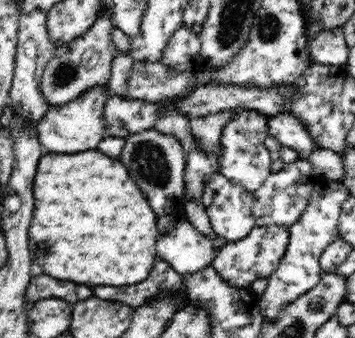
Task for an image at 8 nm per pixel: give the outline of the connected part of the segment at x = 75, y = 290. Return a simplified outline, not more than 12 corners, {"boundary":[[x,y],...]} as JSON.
{"boundary":[[47,274],[33,277],[26,304],[58,298],[70,304],[95,297],[87,285],[57,281]]}

